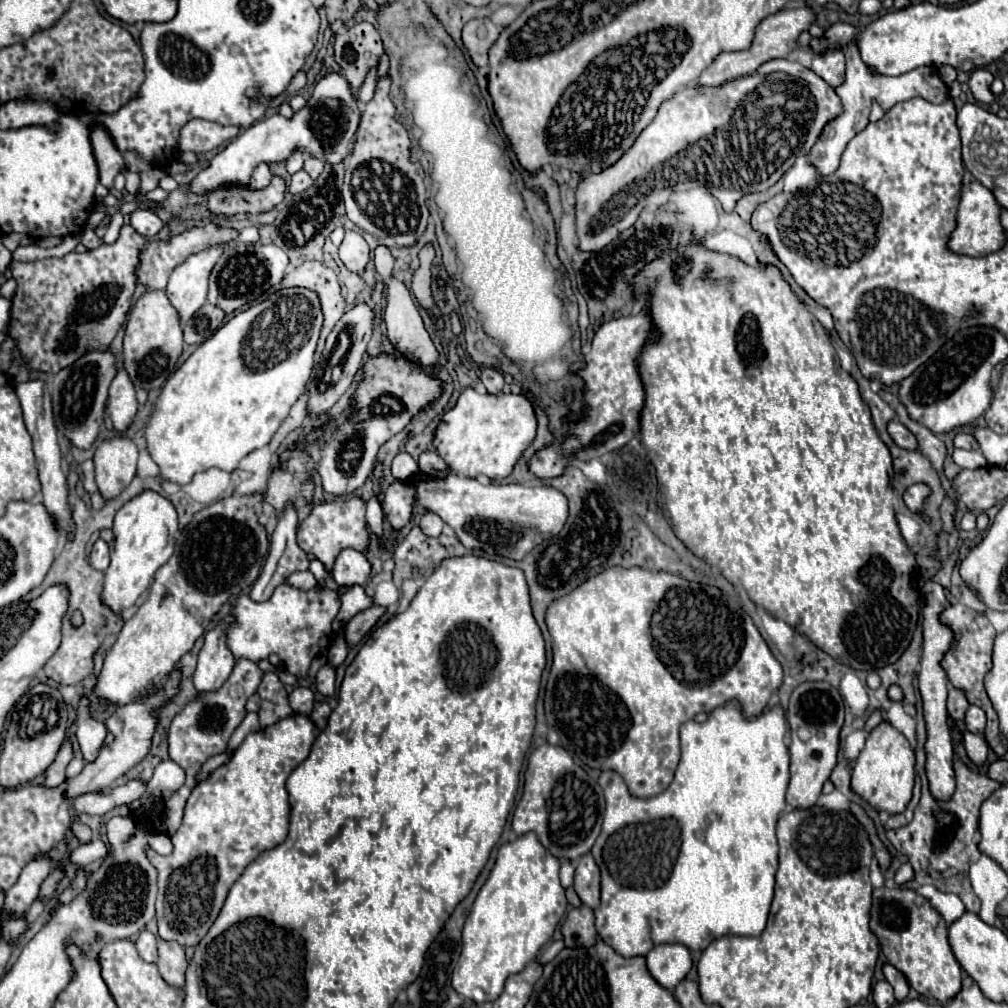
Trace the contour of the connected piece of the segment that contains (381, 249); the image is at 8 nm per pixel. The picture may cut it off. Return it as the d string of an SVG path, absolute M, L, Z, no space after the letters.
M377 246L373 250L373 262L375 262L375 268L377 268L377 272L381 274L383 280L393 276L393 272L391 272L393 270L393 256L391 256L387 246Z

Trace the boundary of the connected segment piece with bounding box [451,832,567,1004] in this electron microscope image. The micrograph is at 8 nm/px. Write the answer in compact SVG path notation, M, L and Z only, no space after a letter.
M529 832L515 842L503 844L465 920L463 950L451 974L453 990L477 1004L495 1002L505 988L505 980L521 972L551 940L565 910L567 900L559 884L559 860L539 844L537 836Z

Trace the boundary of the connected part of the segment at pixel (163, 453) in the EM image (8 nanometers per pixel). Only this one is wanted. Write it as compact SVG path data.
M281 288L261 304L237 312L209 340L205 340L179 370L165 382L155 412L145 428L151 458L161 468L161 478L187 484L193 474L221 468L233 472L241 458L269 444L291 406L305 392L313 370L313 356L323 324L319 294L309 288Z

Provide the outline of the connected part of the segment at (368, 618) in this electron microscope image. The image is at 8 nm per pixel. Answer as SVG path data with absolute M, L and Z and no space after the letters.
M371 606L367 610L361 610L357 616L353 616L347 624L345 624L345 640L347 640L347 646L353 648L355 644L359 644L367 632L375 626L375 622L383 616L385 608L381 606Z

